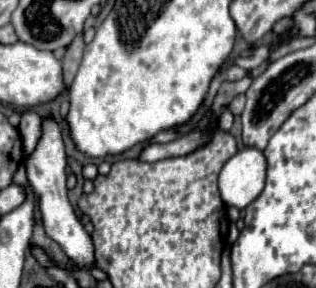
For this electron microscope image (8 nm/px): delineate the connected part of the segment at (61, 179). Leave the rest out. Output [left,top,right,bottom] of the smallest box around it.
[25,119,95,269]

